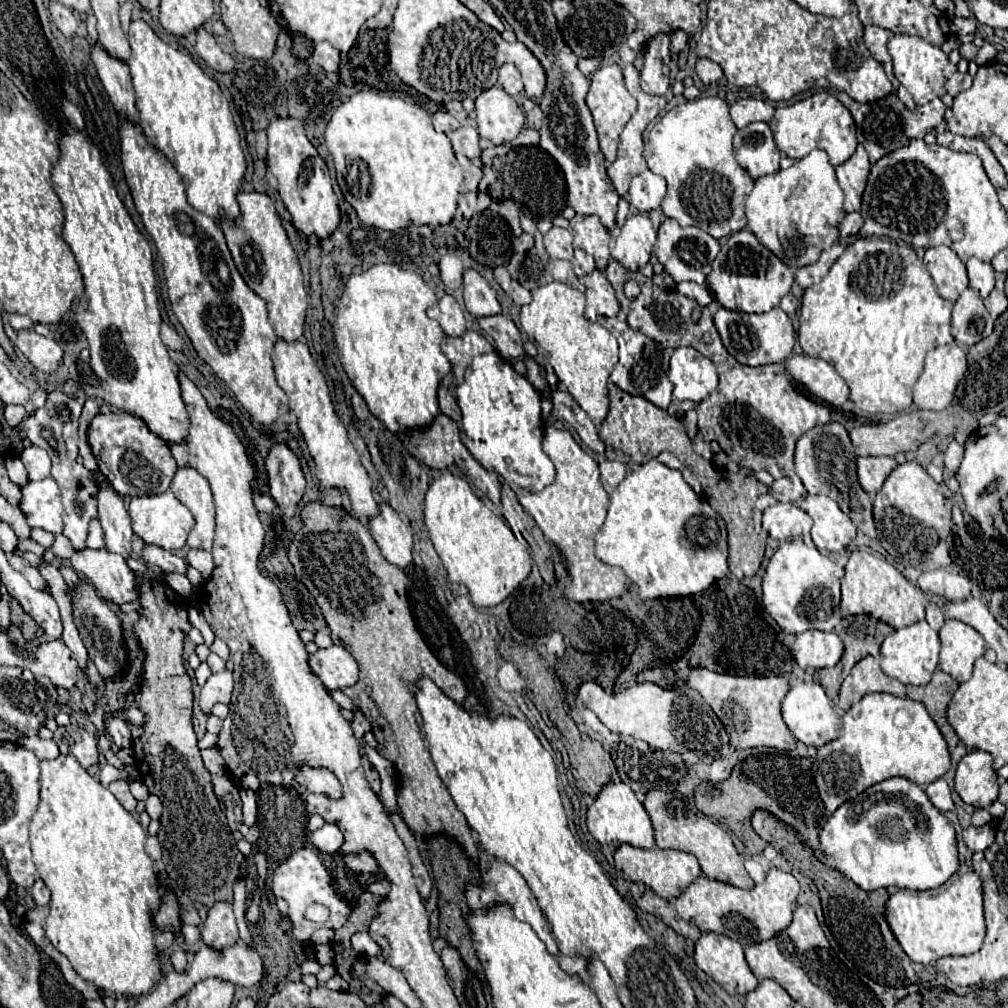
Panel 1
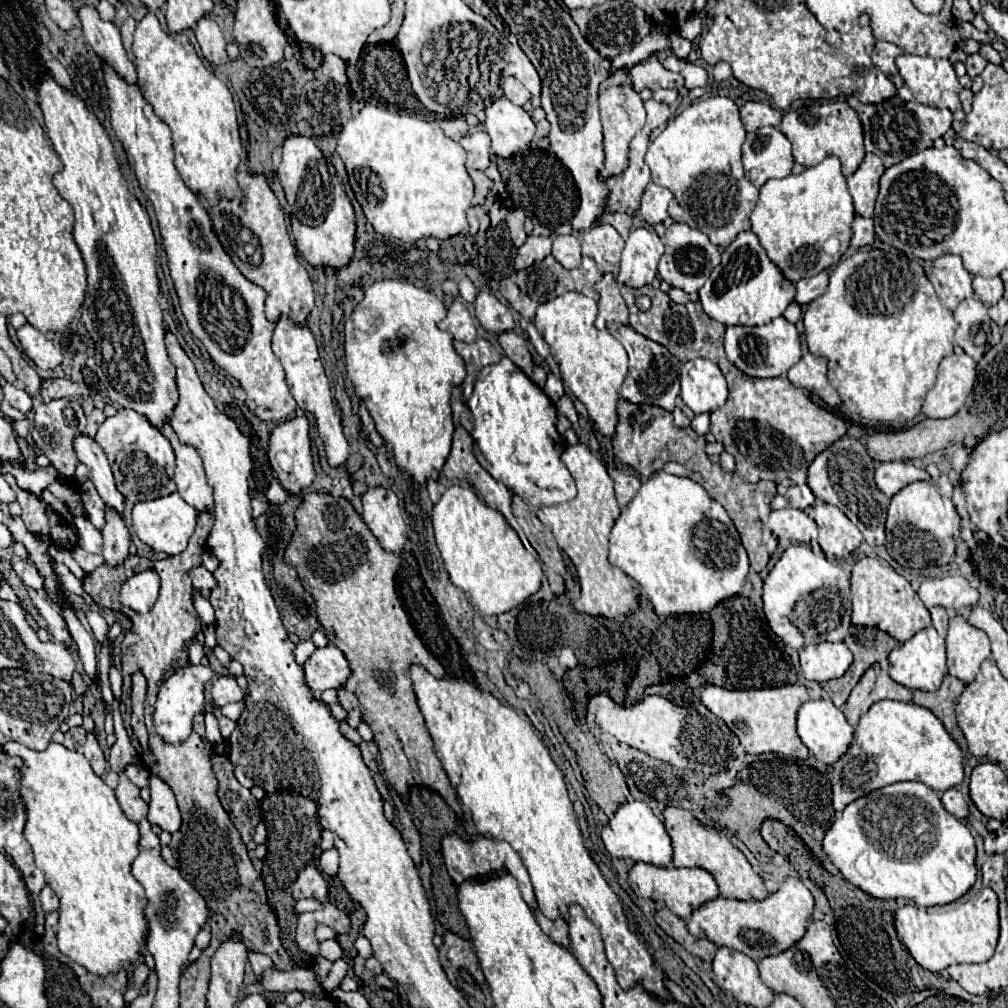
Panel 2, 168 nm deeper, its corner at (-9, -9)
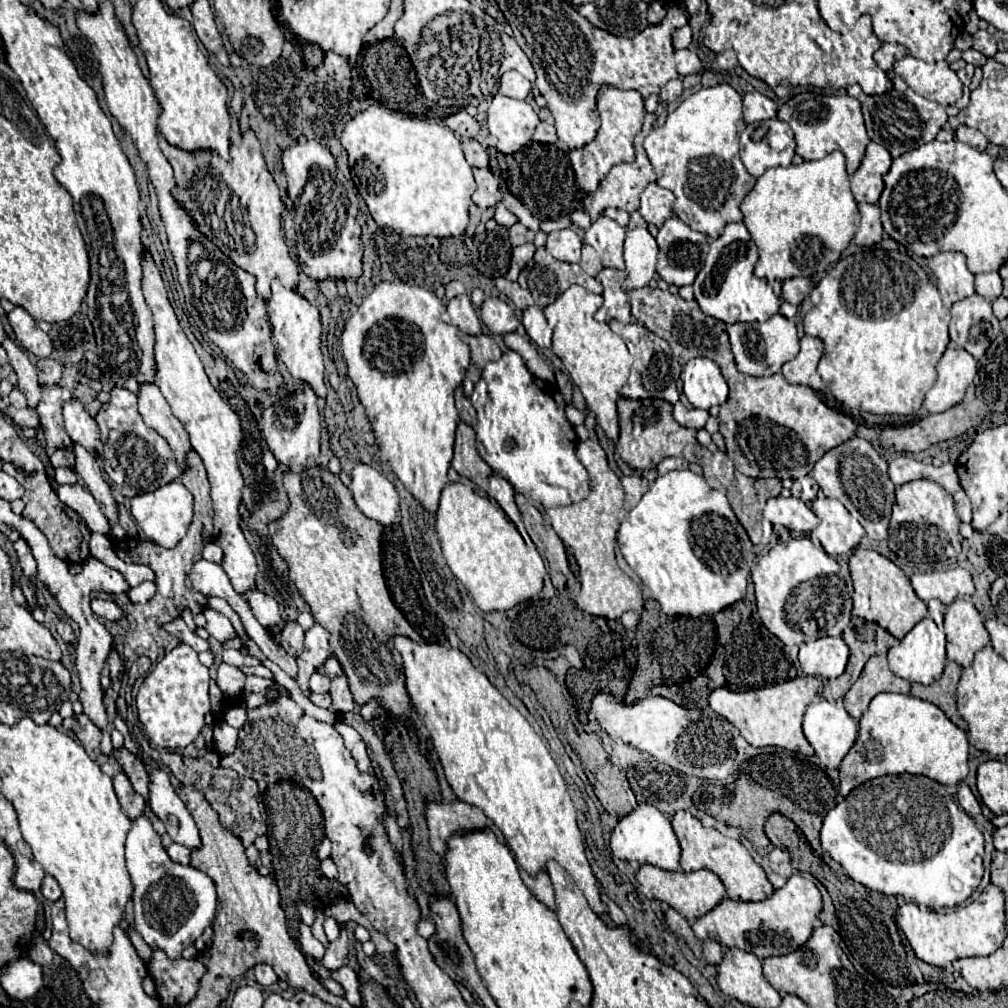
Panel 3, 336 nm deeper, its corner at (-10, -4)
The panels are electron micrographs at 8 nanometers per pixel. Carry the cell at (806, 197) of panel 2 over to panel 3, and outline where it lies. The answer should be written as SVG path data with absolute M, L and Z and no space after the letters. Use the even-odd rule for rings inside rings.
M833 151L817 161L765 171L757 177L757 183L745 195L739 209L759 251L753 275L769 281L825 273L849 247L861 221L841 151Z

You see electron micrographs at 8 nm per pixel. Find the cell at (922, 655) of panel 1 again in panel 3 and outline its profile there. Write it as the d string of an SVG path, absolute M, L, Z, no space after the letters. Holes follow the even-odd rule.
M925 617L921 619L901 641L899 645L891 647L889 649L889 669L907 679L907 681L915 681L915 683L921 683L921 685L931 685L935 683L943 669L947 665L947 655L945 655L945 633L933 623L933 619Z

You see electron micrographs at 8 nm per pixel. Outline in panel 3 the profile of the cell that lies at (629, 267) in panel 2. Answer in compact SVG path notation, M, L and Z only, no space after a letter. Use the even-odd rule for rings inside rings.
M635 227L627 231L625 239L625 287L639 289L649 285L655 275L657 243L647 231L647 227Z

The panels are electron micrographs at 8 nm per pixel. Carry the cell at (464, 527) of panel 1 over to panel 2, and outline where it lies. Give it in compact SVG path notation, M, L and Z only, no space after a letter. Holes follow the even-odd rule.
M450 486L432 512L436 546L454 586L470 594L470 602L486 616L504 614L538 592L542 566L520 542L504 516L484 504L470 486Z

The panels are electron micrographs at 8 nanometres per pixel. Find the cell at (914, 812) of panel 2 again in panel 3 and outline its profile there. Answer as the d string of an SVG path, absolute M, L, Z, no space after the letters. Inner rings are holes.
M905 773L865 781L863 785L855 787L845 799L841 799L833 811L829 811L829 815L825 815L821 827L821 847L847 871L853 881L873 891L895 897L901 895L929 909L957 907L965 903L979 887L985 855L983 833L973 821L973 817L981 813L981 805L965 783L959 787L957 799L971 817L953 801L945 785L929 777Z

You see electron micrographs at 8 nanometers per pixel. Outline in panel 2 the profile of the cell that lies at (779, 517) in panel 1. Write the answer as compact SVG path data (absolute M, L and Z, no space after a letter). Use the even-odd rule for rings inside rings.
M796 508L774 510L768 518L768 524L776 538L788 540L788 542L808 544L818 534L816 522L810 516L806 516L802 510L796 510Z

